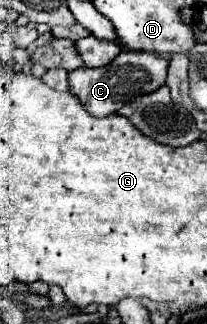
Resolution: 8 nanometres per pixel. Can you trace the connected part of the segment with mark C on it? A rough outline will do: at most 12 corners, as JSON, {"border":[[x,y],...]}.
{"border":[[123,50],[101,68],[69,72],[91,116],[165,86],[169,58]]}

